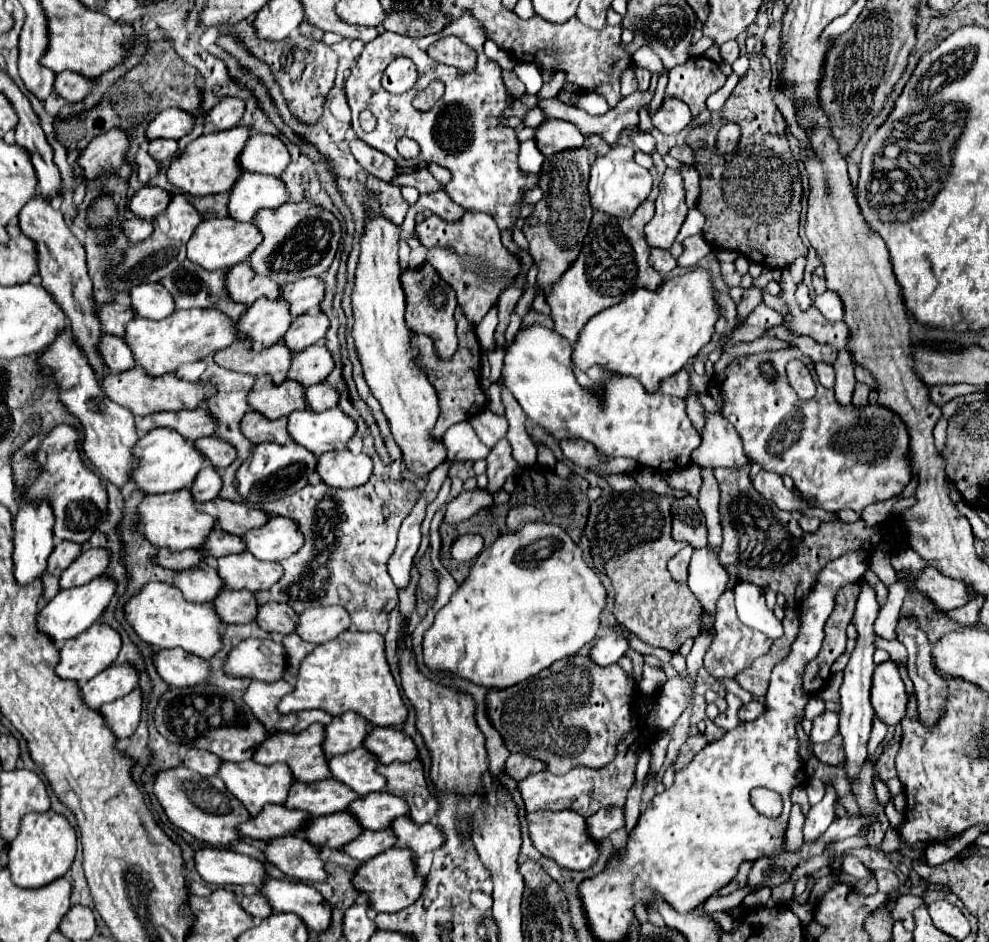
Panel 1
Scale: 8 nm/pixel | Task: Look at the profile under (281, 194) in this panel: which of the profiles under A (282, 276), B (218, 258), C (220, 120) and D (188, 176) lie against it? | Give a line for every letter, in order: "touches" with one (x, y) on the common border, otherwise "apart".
A: touches (268, 208)
B: touches (238, 220)
C: apart
D: touches (235, 182)

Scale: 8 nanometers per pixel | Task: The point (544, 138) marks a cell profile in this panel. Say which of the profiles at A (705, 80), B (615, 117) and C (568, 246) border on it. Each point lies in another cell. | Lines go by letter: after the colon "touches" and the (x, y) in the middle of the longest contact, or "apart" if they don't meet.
A: apart
B: touches (568, 122)
C: touches (565, 149)

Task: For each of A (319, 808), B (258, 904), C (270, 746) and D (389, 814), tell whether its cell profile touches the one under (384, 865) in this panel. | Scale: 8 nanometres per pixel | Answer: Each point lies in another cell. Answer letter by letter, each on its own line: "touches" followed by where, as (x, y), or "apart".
A: apart
B: apart
C: apart
D: apart

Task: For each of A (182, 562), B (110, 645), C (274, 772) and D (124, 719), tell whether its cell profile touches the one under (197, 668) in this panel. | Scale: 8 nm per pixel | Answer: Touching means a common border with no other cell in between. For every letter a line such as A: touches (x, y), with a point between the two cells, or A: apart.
A: apart
B: apart
C: apart
D: apart

